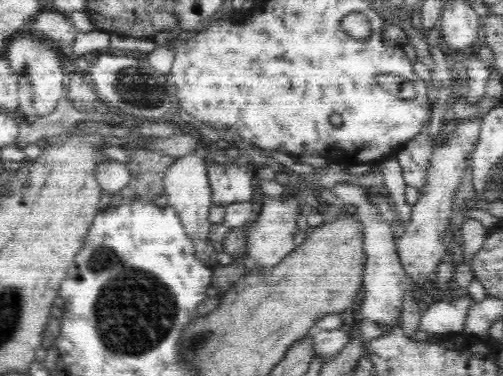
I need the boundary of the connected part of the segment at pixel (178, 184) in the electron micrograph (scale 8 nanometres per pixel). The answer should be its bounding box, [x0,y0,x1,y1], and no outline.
[163,152,218,266]

